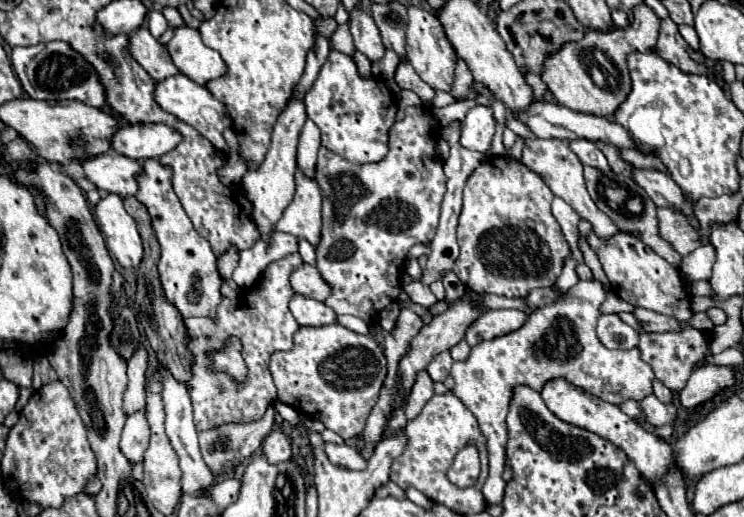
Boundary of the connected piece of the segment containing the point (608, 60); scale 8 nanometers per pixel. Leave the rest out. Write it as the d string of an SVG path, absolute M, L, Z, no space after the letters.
M640 4L632 12L628 28L612 28L608 32L588 30L580 42L566 42L558 52L544 60L542 80L558 104L584 114L610 118L630 92L630 76L626 56L634 50L652 50L658 40L660 20L652 8Z

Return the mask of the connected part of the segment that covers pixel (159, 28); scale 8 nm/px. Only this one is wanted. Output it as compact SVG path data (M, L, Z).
M152 10L152 12L148 14L148 30L152 32L152 36L154 36L154 38L160 38L160 36L166 32L166 28L168 28L166 18L164 18L160 12Z

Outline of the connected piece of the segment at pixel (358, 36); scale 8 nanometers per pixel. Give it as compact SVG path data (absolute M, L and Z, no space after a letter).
M354 8L350 12L348 26L350 26L350 34L354 38L356 50L366 54L372 62L376 62L384 56L384 44L382 44L382 38L378 36L378 28L370 14L362 12L360 8Z

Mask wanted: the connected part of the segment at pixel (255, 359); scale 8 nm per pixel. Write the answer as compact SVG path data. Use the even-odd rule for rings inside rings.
M290 254L282 260L272 262L260 276L262 286L252 286L242 290L236 300L224 298L216 310L214 318L188 318L184 326L190 336L188 348L194 354L194 376L188 382L188 392L194 406L194 424L196 430L216 428L228 422L252 422L260 420L270 404L276 402L274 378L268 370L270 356L278 350L290 350L294 346L294 332L300 328L294 316L288 310L288 302L294 296L288 276L292 270L302 266L298 254ZM228 338L238 338L242 344L242 358L246 362L248 374L242 384L234 384L226 372L214 372L210 368L210 352L226 348Z

